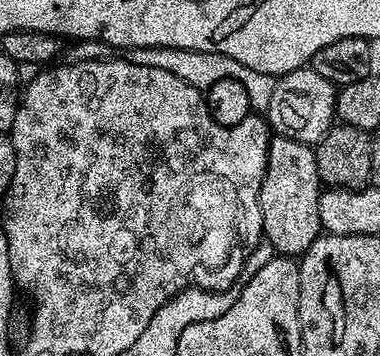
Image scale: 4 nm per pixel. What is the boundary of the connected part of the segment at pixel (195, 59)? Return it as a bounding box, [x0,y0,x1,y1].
[123,48,276,114]

